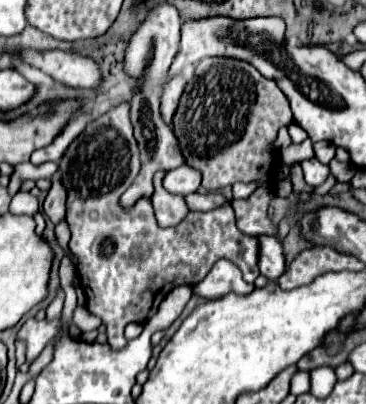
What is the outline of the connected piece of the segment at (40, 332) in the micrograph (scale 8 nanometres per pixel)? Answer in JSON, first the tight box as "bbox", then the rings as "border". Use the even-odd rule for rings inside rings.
{"bbox":[18,318,60,360],"border":[[[28,318],[20,332],[18,332],[18,338],[26,340],[28,344],[28,350],[26,350],[26,360],[34,360],[42,350],[44,346],[48,344],[48,340],[52,340],[60,330],[60,320],[54,320],[54,322],[46,322],[46,320],[36,320],[36,318]]]}

